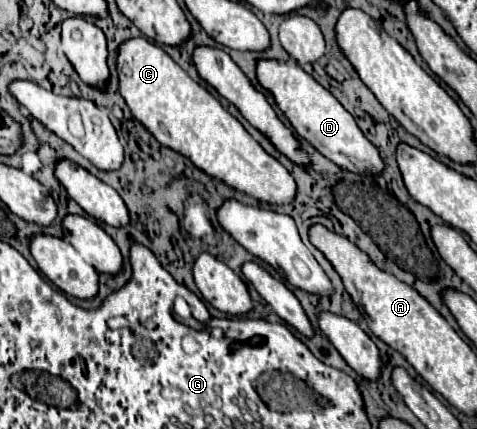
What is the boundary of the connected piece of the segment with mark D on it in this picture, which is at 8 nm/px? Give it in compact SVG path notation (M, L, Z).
M262 60L258 62L256 74L258 74L258 82L274 94L276 104L290 120L296 136L312 144L320 154L324 154L328 160L332 160L334 164L338 164L340 168L348 172L382 174L384 162L380 158L380 152L358 128L354 116L324 86L320 86L310 74L306 74L300 66L292 62Z

